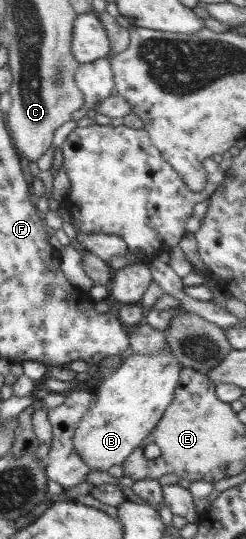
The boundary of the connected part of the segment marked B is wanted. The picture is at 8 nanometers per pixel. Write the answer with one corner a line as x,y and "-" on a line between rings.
168,346
164,352
157,354
127,353
116,372
109,377
95,378
92,407
82,415
72,435
75,452
90,470
106,472
111,466
120,466
141,446
172,403
180,382
180,369
180,362

